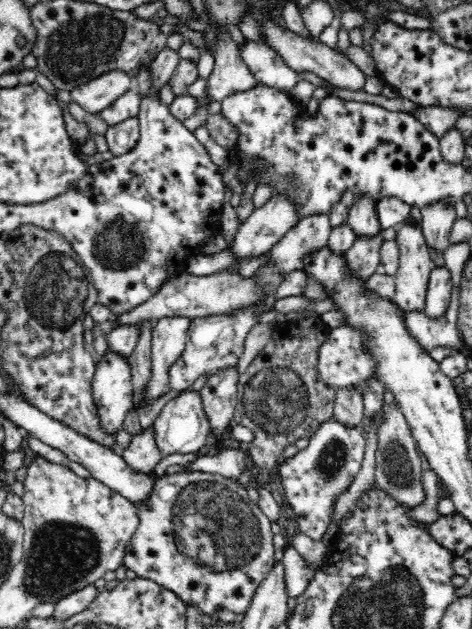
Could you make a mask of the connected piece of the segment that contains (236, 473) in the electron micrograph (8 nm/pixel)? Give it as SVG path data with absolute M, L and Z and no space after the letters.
M227 449L213 457L202 457L190 467L183 465L171 465L165 470L165 474L187 472L197 470L204 473L219 474L227 479L238 480L246 469L246 452L239 449Z

